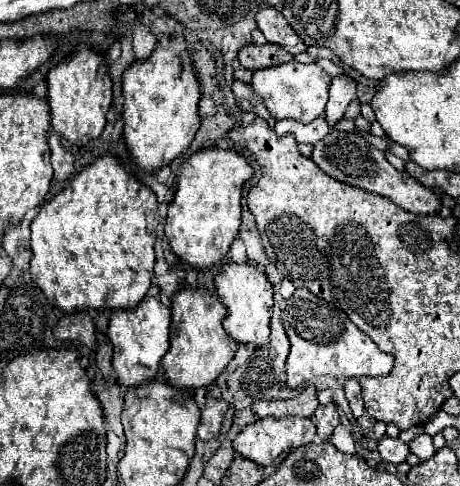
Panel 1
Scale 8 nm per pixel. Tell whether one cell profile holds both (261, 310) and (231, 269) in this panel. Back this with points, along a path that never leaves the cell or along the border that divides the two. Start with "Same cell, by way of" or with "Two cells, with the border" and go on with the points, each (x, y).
Same cell, by way of (247, 290)

